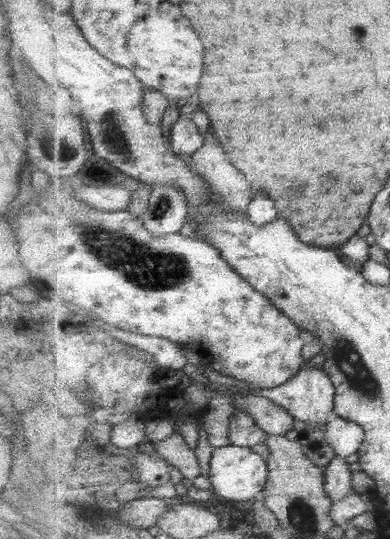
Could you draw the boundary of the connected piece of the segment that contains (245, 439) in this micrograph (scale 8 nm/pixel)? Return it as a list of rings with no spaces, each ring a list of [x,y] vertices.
[[[236,410],[230,418],[230,443],[240,447],[254,447],[266,443],[268,433],[256,423],[246,410]]]

